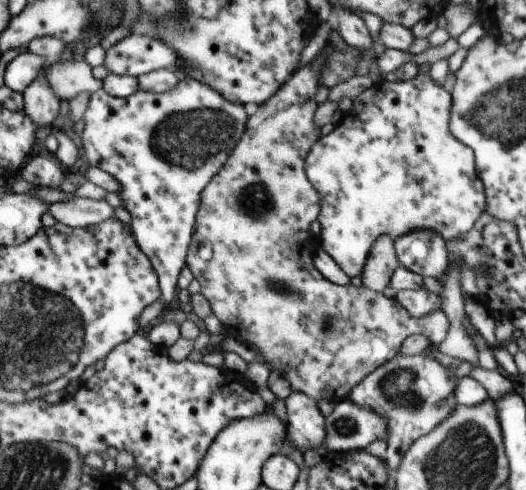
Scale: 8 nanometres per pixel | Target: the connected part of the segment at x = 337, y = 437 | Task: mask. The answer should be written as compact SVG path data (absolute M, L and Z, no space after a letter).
M348 398L335 403L334 410L325 417L326 449L338 453L364 450L372 441L387 441L387 419L367 410Z

